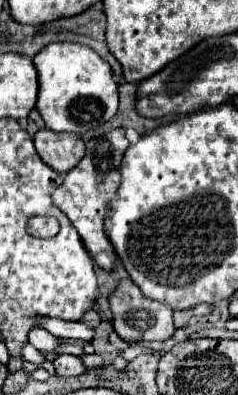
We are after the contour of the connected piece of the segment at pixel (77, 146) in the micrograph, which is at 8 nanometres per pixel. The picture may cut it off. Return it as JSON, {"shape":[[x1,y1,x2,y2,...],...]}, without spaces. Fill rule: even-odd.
{"shape":[[39,129,33,141,39,157,59,173,73,169,85,155,85,143,75,133,57,133,51,129]]}

